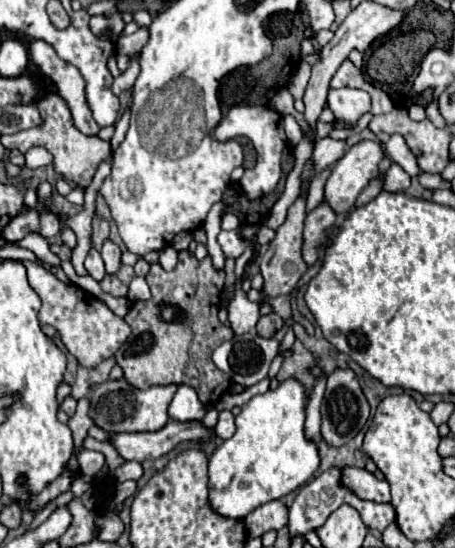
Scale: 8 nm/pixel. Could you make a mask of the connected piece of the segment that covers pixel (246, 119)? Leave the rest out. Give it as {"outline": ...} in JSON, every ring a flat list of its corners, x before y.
{"outline":[[266,105,232,107,228,111,228,115,220,121,220,125,216,127,214,133,216,133,216,139,246,135,252,141,252,145,256,149,256,165,252,169,246,169,244,177,240,179,240,187,250,199,256,199,256,197,262,197,262,195,274,191,274,187,280,179,282,151,286,147,286,133,284,133,284,125,282,125,282,115,278,111,274,111,272,107,266,107]]}

